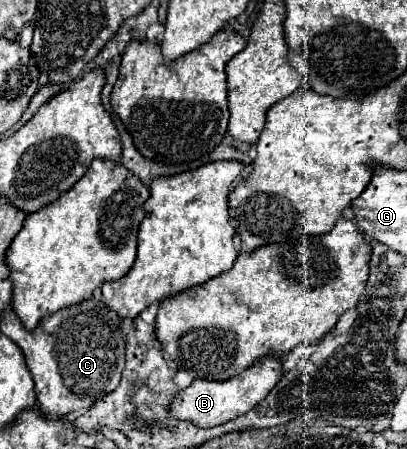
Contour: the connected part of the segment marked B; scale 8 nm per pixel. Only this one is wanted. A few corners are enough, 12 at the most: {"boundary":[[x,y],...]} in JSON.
{"boundary":[[262,359],[230,383],[180,391],[170,417],[216,427],[248,413],[282,377]]}

